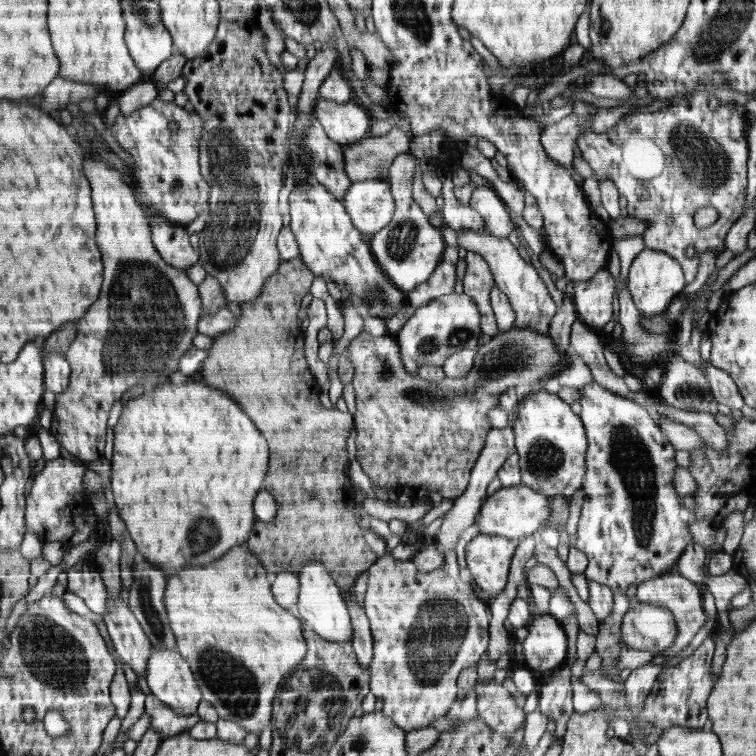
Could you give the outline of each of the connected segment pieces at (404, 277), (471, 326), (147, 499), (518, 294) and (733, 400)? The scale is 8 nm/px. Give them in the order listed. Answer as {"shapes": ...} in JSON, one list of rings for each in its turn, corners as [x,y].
{"shapes":[[[[400,154],[394,158],[389,171],[389,177],[387,178],[391,183],[392,197],[394,197],[394,205],[396,205],[394,217],[385,228],[369,236],[372,253],[376,256],[376,261],[378,261],[378,264],[382,267],[382,271],[384,271],[384,274],[388,276],[388,279],[392,280],[392,283],[394,283],[398,289],[405,293],[414,290],[416,284],[426,283],[427,280],[431,278],[439,266],[444,253],[444,238],[442,238],[442,232],[440,232],[434,224],[428,222],[430,218],[420,210],[420,206],[418,206],[418,204],[414,202],[414,198],[412,198],[412,182],[414,182],[414,176],[416,176],[416,166],[418,166],[418,164],[414,162],[413,154]]],[[[450,293],[438,296],[410,314],[409,319],[393,333],[402,360],[410,360],[418,367],[433,365],[442,368],[446,360],[463,350],[476,351],[483,343],[483,317],[472,296]]],[[[179,380],[172,384],[150,386],[144,394],[128,400],[113,431],[114,444],[111,458],[110,488],[112,488],[119,516],[124,520],[139,556],[149,564],[155,565],[157,569],[162,570],[165,575],[176,575],[185,570],[184,566],[198,569],[201,566],[222,559],[222,556],[234,546],[240,546],[242,542],[248,540],[252,528],[255,528],[254,522],[256,522],[254,498],[260,492],[264,476],[268,472],[268,454],[270,452],[268,452],[268,446],[266,446],[267,438],[264,438],[258,432],[258,428],[252,424],[252,420],[240,410],[240,406],[236,402],[232,402],[232,398],[228,394],[224,394],[222,390],[208,386],[203,382],[195,383],[190,380]]],[[[463,231],[457,234],[457,243],[460,248],[464,247],[468,252],[478,252],[484,257],[484,260],[487,260],[494,273],[495,284],[508,297],[514,314],[516,314],[514,327],[549,334],[550,323],[556,314],[557,307],[538,270],[518,255],[518,249],[508,239],[492,237],[479,231]]],[[[704,360],[702,365],[704,365],[711,392],[716,402],[726,404],[734,410],[740,410],[745,402],[732,377],[724,370],[714,367],[708,360]]]]}

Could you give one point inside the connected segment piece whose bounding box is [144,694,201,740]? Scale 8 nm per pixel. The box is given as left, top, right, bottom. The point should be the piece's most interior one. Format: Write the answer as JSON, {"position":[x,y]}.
{"position":[163,720]}

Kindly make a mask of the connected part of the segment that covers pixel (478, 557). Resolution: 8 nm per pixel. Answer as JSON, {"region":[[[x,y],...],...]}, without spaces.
{"region":[[[480,533],[465,546],[466,564],[474,584],[488,593],[490,601],[507,587],[510,560],[518,543],[505,536]]]}

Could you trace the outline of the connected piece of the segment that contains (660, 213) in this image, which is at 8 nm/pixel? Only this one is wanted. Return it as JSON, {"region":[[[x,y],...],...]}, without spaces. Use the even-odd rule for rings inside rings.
{"region":[[[722,71],[712,73],[698,84],[694,94],[681,96],[676,104],[666,106],[664,110],[650,113],[632,114],[626,119],[622,118],[616,126],[608,129],[606,133],[595,135],[592,127],[579,137],[577,149],[594,171],[597,180],[612,179],[618,189],[619,195],[626,198],[626,208],[629,217],[643,221],[647,228],[640,237],[644,240],[646,248],[667,252],[675,258],[682,267],[686,284],[690,284],[698,274],[700,254],[712,252],[718,257],[726,250],[727,235],[732,226],[742,217],[744,202],[746,202],[746,188],[748,188],[748,158],[750,148],[746,132],[751,122],[744,112],[736,108],[736,102],[718,106],[716,110],[708,108],[709,96],[716,89],[732,90],[726,75]],[[698,208],[716,208],[719,219],[709,229],[698,229],[694,224],[694,214]],[[686,248],[694,248],[696,256],[688,257]]]}

